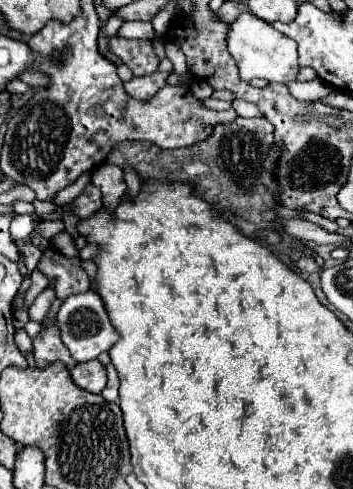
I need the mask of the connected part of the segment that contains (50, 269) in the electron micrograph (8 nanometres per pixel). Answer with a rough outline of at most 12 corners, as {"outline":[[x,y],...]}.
{"outline":[[44,251],[38,269],[58,299],[90,289],[80,257]]}

